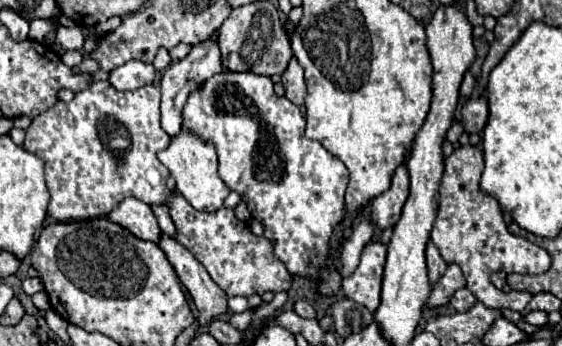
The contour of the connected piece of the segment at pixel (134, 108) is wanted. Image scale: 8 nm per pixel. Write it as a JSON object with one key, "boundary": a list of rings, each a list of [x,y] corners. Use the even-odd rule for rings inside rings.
{"boundary":[[[95,81],[85,91],[77,93],[73,101],[57,101],[51,109],[37,115],[25,131],[23,149],[45,161],[45,181],[51,195],[47,215],[55,221],[77,221],[91,217],[105,217],[115,203],[133,195],[147,205],[163,205],[167,167],[157,159],[157,151],[167,147],[169,135],[159,123],[159,97],[155,85],[139,87],[133,91],[117,91],[109,81]]]}

